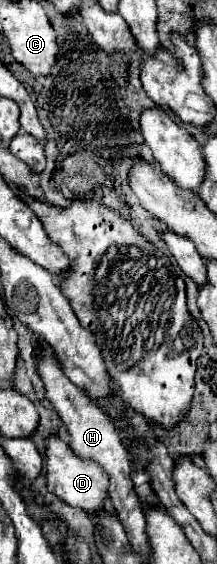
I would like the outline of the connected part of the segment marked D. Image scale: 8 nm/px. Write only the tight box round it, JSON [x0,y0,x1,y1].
[46,437,108,513]

